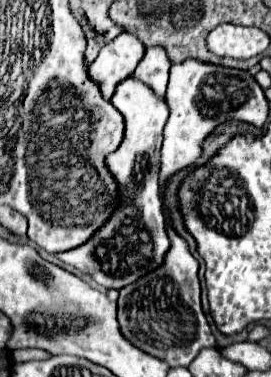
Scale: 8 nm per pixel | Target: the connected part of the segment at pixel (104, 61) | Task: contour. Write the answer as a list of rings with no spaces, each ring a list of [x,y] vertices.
[[[121,33],[109,41],[89,65],[89,77],[99,85],[101,95],[111,101],[117,85],[133,75],[137,63],[141,61],[145,47],[131,33]]]

